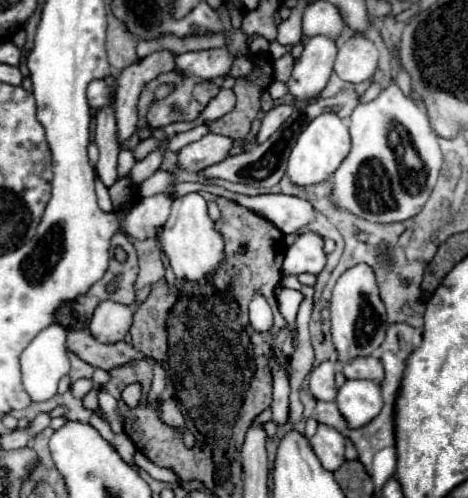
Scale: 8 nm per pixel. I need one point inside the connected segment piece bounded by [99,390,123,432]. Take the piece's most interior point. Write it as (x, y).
(108, 404)

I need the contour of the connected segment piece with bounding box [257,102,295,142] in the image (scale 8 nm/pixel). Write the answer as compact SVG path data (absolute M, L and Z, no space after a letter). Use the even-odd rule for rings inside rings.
M287 102L287 104L279 104L279 106L273 106L267 114L265 114L265 118L263 118L263 124L261 124L261 130L259 130L259 134L257 134L257 142L263 142L263 140L267 140L289 116L291 116L291 112L295 110L295 104L293 102Z

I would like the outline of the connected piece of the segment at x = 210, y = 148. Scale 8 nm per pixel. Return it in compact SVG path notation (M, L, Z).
M207 134L179 152L179 164L187 170L197 172L225 160L233 150L233 146L235 146L235 140L229 136Z

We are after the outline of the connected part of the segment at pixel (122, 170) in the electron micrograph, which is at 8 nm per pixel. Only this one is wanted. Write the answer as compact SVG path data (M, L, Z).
M123 150L123 152L119 154L119 162L117 162L117 174L119 174L119 178L125 178L125 176L131 172L133 164L135 164L133 152L129 152L129 150Z

